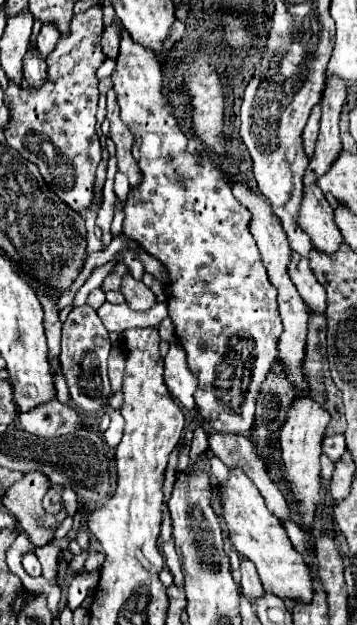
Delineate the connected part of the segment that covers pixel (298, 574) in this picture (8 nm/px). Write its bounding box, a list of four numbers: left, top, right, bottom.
[216,469,314,605]

